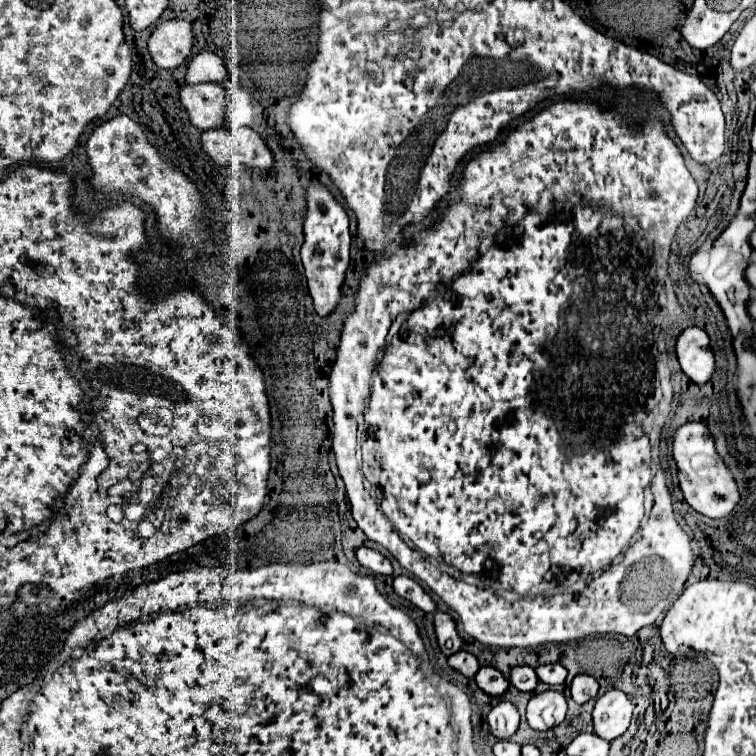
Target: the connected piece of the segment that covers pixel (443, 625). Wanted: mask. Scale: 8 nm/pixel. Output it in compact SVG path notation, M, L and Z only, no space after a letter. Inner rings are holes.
M436 612L434 614L434 626L436 626L436 638L440 650L450 656L462 648L462 638L456 630L456 622L452 620L450 614L446 612Z

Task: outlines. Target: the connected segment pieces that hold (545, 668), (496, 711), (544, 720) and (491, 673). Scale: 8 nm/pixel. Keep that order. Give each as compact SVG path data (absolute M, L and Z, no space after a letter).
M542 664L536 668L536 674L550 686L562 686L566 680L566 668L562 664Z
M500 700L488 714L490 732L496 738L510 738L518 730L518 724L520 724L520 714L512 702Z
M546 690L528 702L526 718L534 730L548 730L566 718L566 708L566 696L560 690Z
M482 666L476 674L476 684L490 696L502 696L508 688L508 680L494 666Z

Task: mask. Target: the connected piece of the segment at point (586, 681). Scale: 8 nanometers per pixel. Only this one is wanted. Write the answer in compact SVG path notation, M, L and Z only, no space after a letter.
M578 674L572 680L570 692L572 692L574 702L584 704L584 702L588 702L590 698L594 698L598 694L598 680L590 674Z

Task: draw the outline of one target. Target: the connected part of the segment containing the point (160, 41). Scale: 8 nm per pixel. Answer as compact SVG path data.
M164 20L148 40L148 52L160 68L174 70L192 56L194 30L188 20Z

